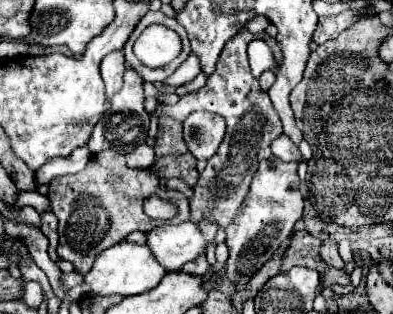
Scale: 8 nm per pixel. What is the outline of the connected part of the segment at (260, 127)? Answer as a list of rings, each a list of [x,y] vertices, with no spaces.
[[[242,28],[234,38],[230,38],[226,42],[226,46],[216,62],[216,70],[208,76],[206,84],[200,90],[180,96],[180,100],[174,106],[158,106],[154,112],[156,118],[160,118],[164,114],[168,118],[184,122],[188,118],[188,114],[192,114],[196,110],[208,110],[208,112],[220,114],[228,124],[228,132],[226,132],[226,138],[222,140],[222,146],[218,148],[218,154],[214,154],[214,158],[208,160],[206,170],[200,174],[198,184],[194,186],[194,196],[190,200],[192,222],[200,222],[202,216],[208,216],[214,222],[218,222],[222,228],[226,228],[234,220],[240,204],[244,202],[244,198],[250,190],[250,182],[254,178],[260,158],[272,156],[270,144],[274,138],[278,138],[282,134],[280,118],[274,112],[268,94],[260,88],[258,80],[252,76],[250,66],[248,66],[246,46],[254,38],[264,40],[272,48],[276,62],[282,64],[282,50],[280,50],[276,38],[270,38],[266,32],[250,34],[248,30]]]

